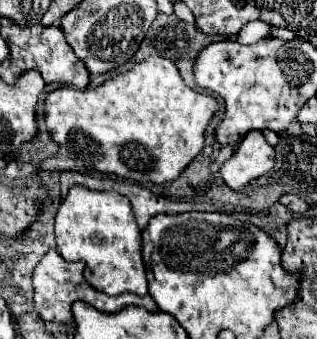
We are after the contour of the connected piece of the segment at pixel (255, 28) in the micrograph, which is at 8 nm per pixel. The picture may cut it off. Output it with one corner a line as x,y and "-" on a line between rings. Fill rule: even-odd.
248,22
240,32
238,32
238,42
240,44
254,44
264,38
272,36
274,26
264,24
264,22

